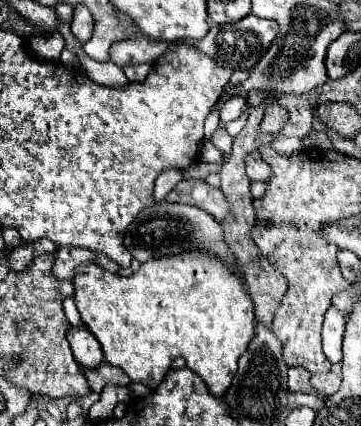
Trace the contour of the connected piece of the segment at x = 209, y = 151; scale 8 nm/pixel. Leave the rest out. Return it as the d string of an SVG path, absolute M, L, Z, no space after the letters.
M204 141L200 145L200 161L204 161L204 163L220 163L222 161L222 151L216 149L210 141Z

